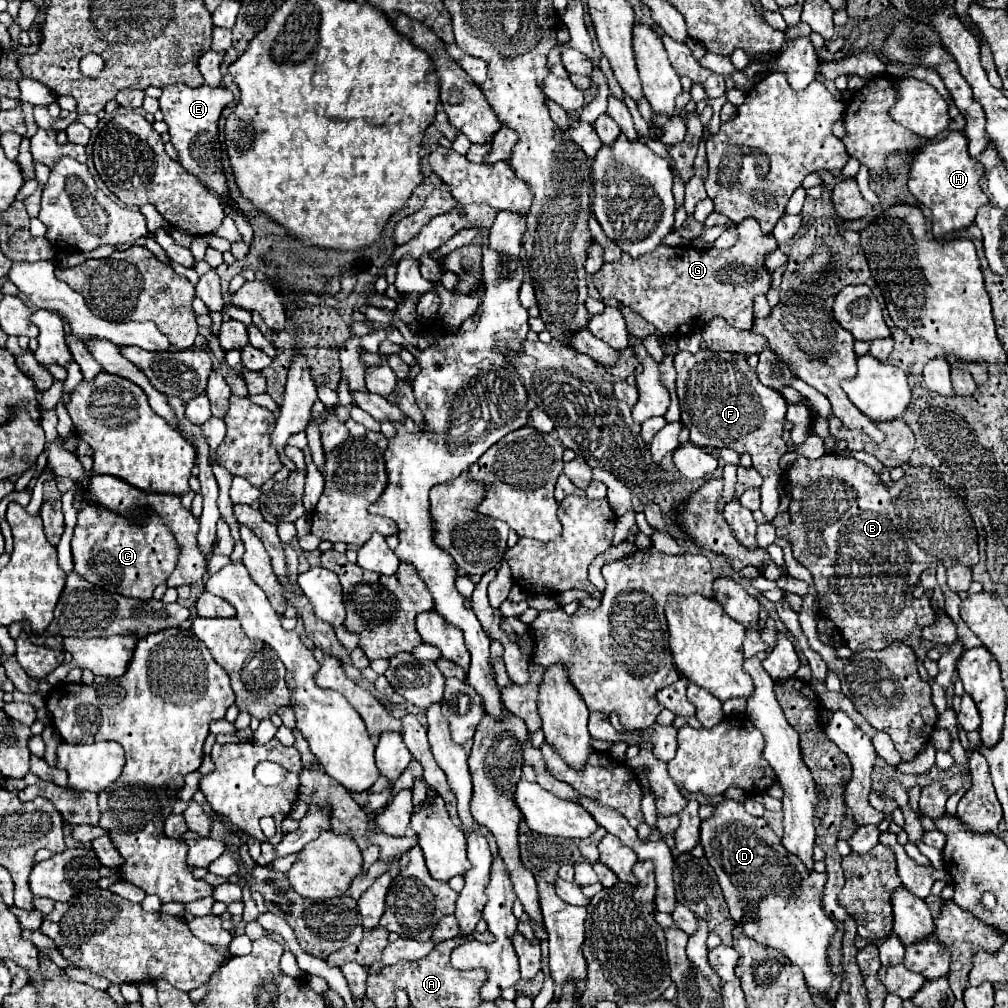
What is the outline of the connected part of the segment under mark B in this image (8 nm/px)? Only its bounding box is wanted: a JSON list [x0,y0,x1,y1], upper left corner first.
[779,454,947,712]

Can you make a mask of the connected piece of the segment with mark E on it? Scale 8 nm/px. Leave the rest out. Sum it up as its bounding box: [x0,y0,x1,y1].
[159,84,243,214]

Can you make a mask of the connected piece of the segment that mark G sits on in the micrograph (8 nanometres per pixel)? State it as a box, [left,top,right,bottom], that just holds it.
[593,220,775,336]

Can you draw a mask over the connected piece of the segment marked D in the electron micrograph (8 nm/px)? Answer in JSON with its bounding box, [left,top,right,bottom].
[701,800,835,996]

